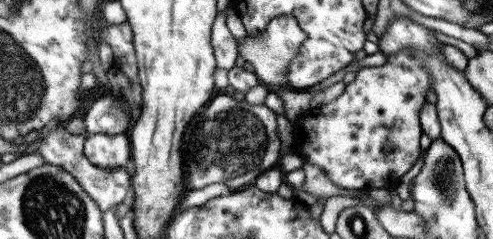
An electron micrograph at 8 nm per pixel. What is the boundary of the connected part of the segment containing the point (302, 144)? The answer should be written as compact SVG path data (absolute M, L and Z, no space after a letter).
M396 51L396 54L392 54L386 57L386 62L378 67L364 67L355 72L354 80L344 86L342 94L338 95L336 99L326 105L320 105L314 109L307 109L302 113L294 122L293 127L293 150L301 158L304 164L310 164L319 167L327 176L328 179L335 183L342 189L353 190L367 190L367 189L380 189L386 188L387 190L394 190L400 183L400 177L406 173L414 162L423 152L418 145L418 139L422 135L421 127L418 121L418 114L420 114L420 108L426 104L424 94L426 91L433 89L433 79L431 75L421 66L423 61L416 55L410 53L410 51Z

